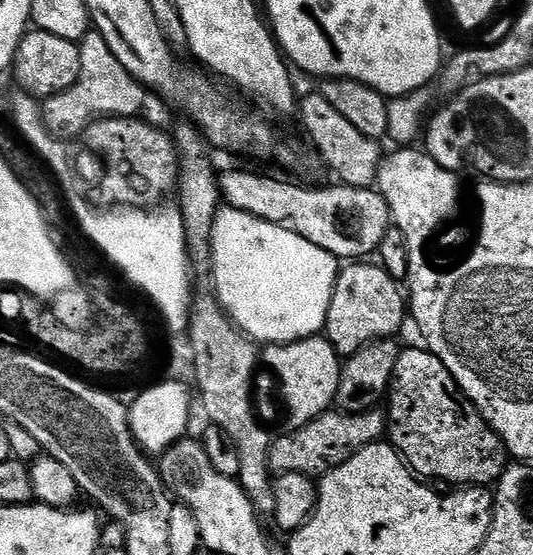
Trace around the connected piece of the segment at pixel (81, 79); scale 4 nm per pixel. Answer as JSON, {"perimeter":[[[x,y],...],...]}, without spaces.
{"perimeter":[[[88,32],[79,43],[79,51],[81,52],[81,76],[77,76],[77,84],[73,84],[73,88],[62,90],[60,94],[54,94],[42,103],[43,122],[47,126],[47,130],[56,139],[75,138],[84,133],[88,126],[98,122],[101,118],[134,118],[142,115],[144,112],[143,105],[149,97],[148,91],[133,76],[129,76],[129,72],[125,72],[125,68],[121,68],[121,60],[117,60],[117,56],[113,56],[113,52],[109,52],[109,44],[97,32]]]}

